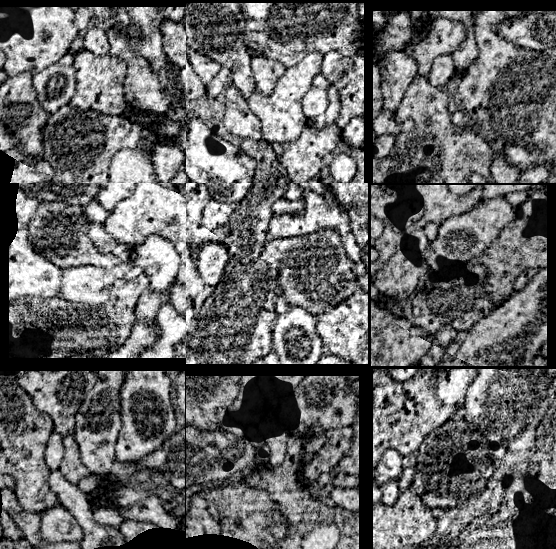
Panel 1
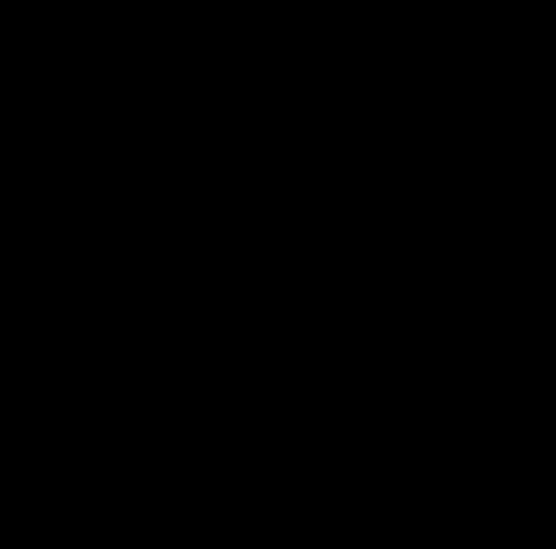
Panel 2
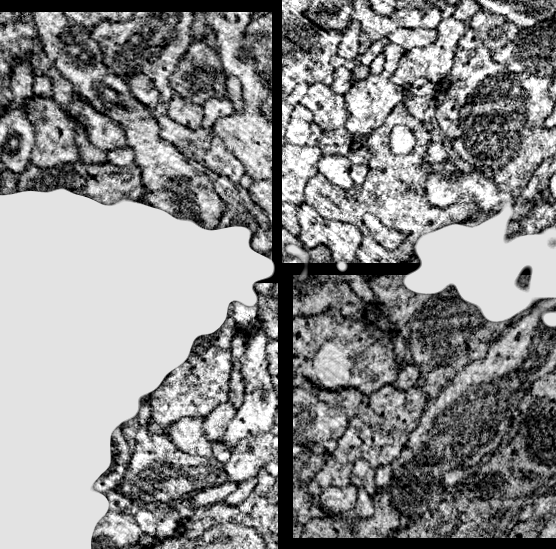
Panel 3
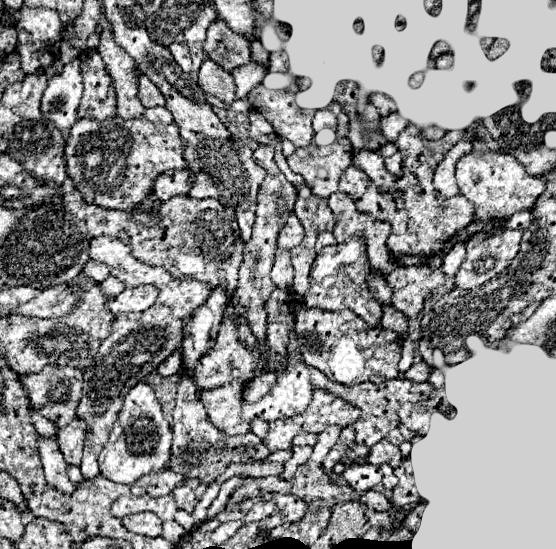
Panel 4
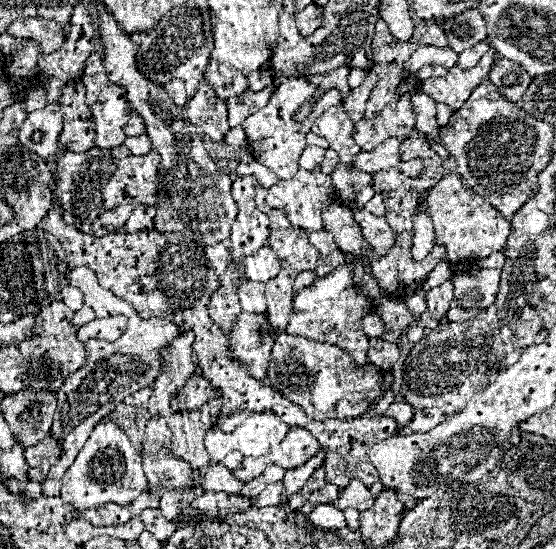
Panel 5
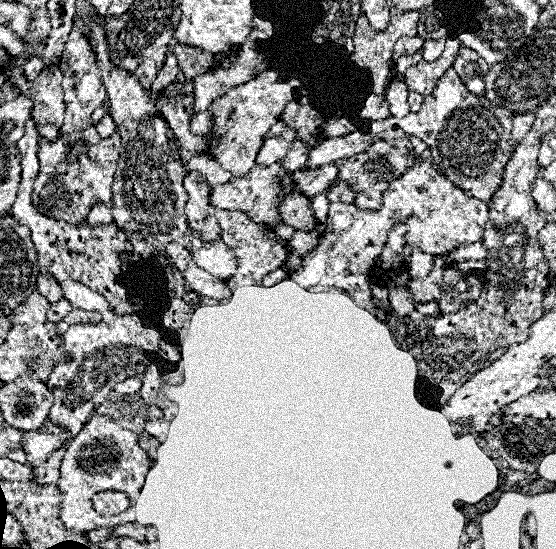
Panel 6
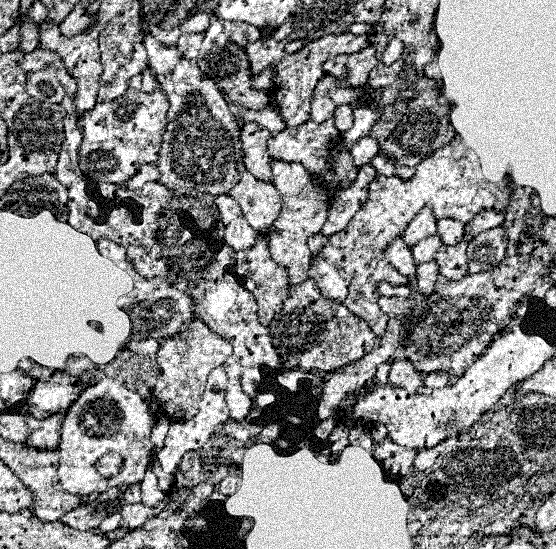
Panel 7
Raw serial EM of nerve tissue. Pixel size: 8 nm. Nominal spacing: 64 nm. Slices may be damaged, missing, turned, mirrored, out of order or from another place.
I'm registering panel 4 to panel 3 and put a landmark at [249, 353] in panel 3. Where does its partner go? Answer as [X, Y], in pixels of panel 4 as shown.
[286, 325]

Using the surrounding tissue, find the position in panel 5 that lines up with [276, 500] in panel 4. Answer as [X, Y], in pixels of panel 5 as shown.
[243, 536]

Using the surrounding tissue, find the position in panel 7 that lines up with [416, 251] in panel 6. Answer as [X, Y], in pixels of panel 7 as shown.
[446, 219]

